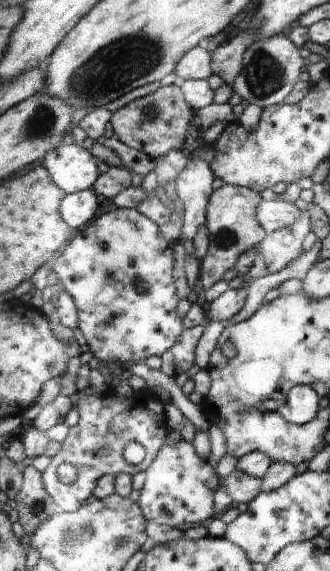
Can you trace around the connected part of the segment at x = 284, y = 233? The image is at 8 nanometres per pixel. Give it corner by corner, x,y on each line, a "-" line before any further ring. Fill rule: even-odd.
300,204
300,208
301,217
295,219
293,225
266,233
259,245
259,254
264,259
268,274
279,272
304,255
302,243
310,232
310,216
304,204

